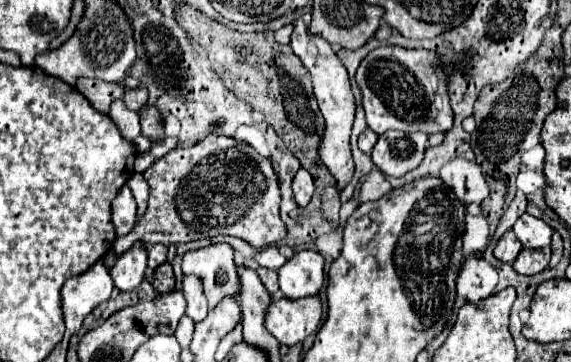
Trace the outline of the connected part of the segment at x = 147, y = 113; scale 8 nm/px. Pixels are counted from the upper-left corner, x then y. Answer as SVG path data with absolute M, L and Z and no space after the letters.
M147 105L139 111L139 117L141 117L141 135L147 137L151 143L161 143L165 137L165 129L163 129L163 117L159 109Z

